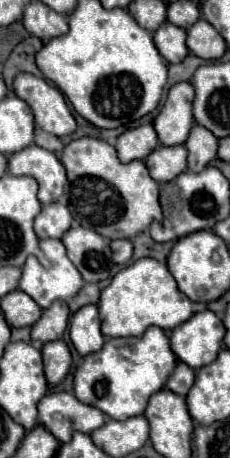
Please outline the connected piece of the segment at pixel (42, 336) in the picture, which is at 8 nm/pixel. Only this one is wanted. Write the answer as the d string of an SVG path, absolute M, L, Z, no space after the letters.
M54 302L48 310L42 312L40 320L32 326L32 340L38 340L42 344L60 340L66 330L68 314L70 310L66 302Z

